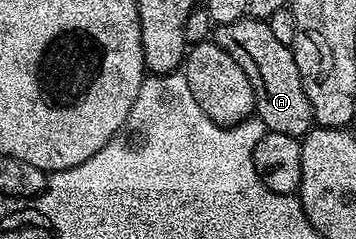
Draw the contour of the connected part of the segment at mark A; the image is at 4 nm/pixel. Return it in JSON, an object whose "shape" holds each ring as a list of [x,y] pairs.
{"shape":[[[245,17],[238,21],[219,24],[214,31],[214,41],[219,47],[226,49],[226,53],[230,53],[230,57],[234,57],[234,61],[238,61],[242,73],[246,73],[256,94],[255,118],[261,119],[269,132],[303,137],[307,131],[312,130],[314,120],[310,97],[306,97],[306,89],[302,89],[302,77],[298,73],[298,65],[292,48],[282,45],[282,41],[278,41],[278,37],[274,37],[274,33],[270,33],[270,25],[267,21]]]}

